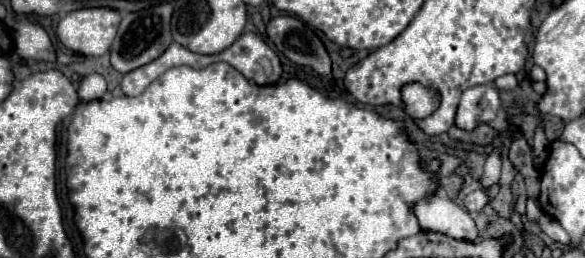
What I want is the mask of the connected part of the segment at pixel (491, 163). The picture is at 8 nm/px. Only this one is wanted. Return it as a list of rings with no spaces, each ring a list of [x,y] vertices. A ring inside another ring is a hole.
[[[493,151],[493,153],[487,157],[485,171],[483,171],[483,177],[481,177],[481,185],[483,185],[483,189],[491,189],[491,187],[499,181],[499,173],[501,173],[499,151]]]

